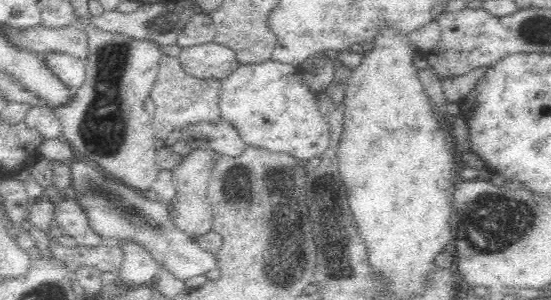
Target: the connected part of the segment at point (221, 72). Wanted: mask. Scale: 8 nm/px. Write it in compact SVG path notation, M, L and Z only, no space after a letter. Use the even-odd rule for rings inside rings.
M213 41L204 45L181 48L178 58L184 72L190 76L204 80L212 79L220 83L241 65L233 49Z

